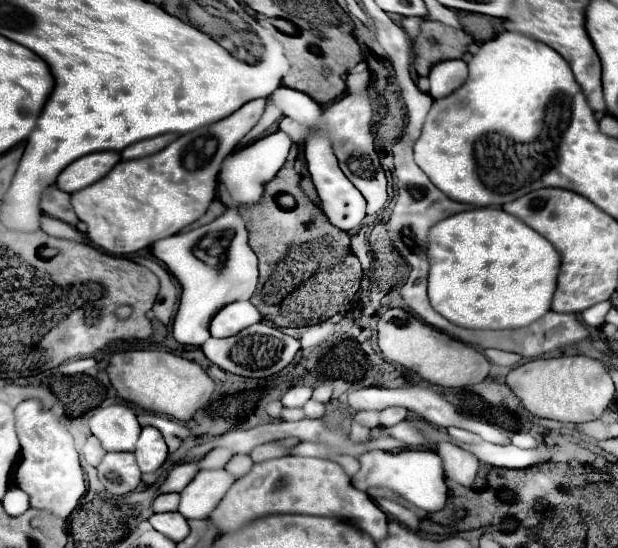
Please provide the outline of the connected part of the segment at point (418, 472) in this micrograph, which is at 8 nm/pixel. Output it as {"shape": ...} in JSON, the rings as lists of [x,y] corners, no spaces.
{"shape":[[[405,449],[399,453],[389,451],[367,451],[359,457],[361,469],[357,475],[351,477],[353,487],[365,491],[367,487],[387,487],[413,503],[419,509],[425,509],[427,513],[441,511],[447,503],[447,485],[443,477],[443,465],[439,461],[439,455],[431,449]]]}

